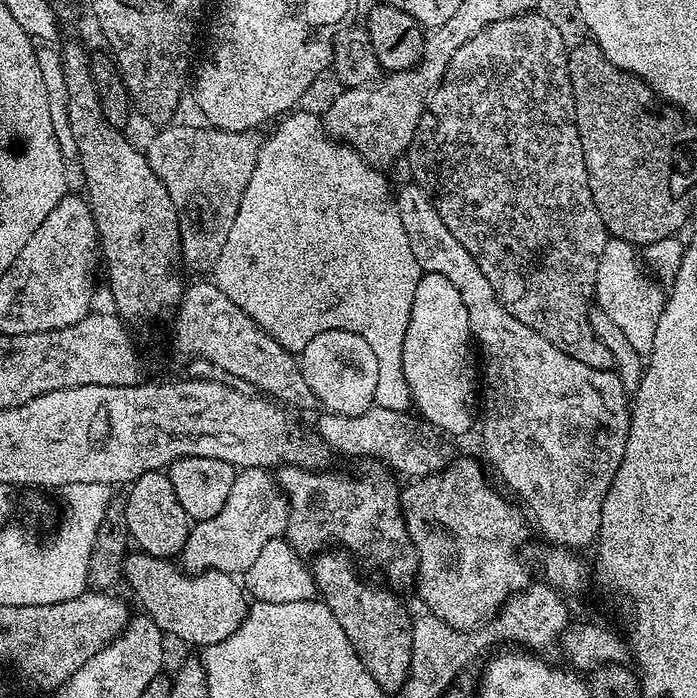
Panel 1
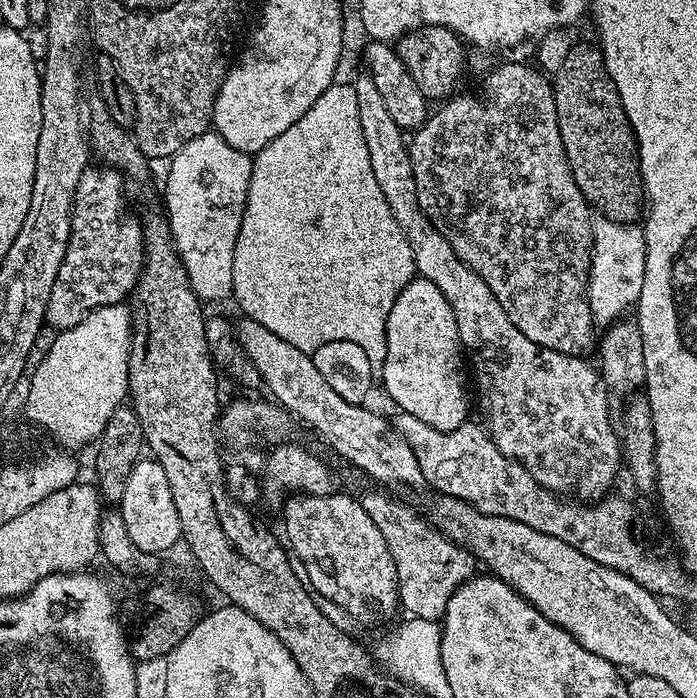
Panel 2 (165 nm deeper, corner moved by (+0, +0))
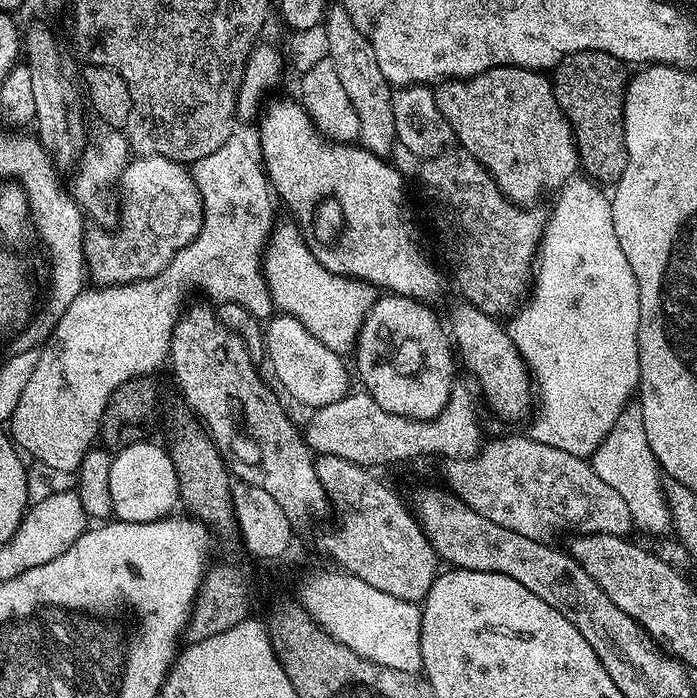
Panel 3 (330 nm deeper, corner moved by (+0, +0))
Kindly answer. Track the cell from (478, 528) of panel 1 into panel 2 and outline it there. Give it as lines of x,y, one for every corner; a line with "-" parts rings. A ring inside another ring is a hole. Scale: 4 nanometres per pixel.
368,492
362,496
362,503
366,514
374,518
374,526
382,532
386,546
396,563
396,577
400,583
400,608
409,617
439,621
443,617
448,599
458,590
466,580
474,575
474,560
467,551
458,550
457,545
445,538
431,523
424,524
420,516
415,516
404,504
383,496
380,492
-
412,548
416,553
412,556
-
428,551
434,559
440,560
443,556
452,556
448,564
428,564
422,553
-
456,552
456,553
455,553

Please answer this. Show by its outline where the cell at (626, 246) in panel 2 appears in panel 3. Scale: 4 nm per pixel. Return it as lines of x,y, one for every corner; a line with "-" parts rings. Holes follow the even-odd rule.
573,178
560,189
558,193
560,201
557,202
552,217
547,217
544,225
544,236
540,239
538,263
534,268
534,283
530,288
530,299
521,303
506,324
508,337
512,339
516,349
520,351
520,357
528,365
531,375
534,377
535,387
538,389
540,420
536,420
532,424
532,429
530,429
532,439
542,442
546,446
554,446
558,450
566,450
566,454
574,454
585,458
593,456
598,450
598,446
602,446
606,434
610,434
614,422
618,422
618,414
622,414
622,410
633,399
634,393
640,387
640,363
638,362
640,299
638,298
638,282
634,278
634,270
630,270
630,262
626,262
626,254
622,254
618,234
614,234
611,199
607,195
603,196
599,191
603,192
593,181
587,178

